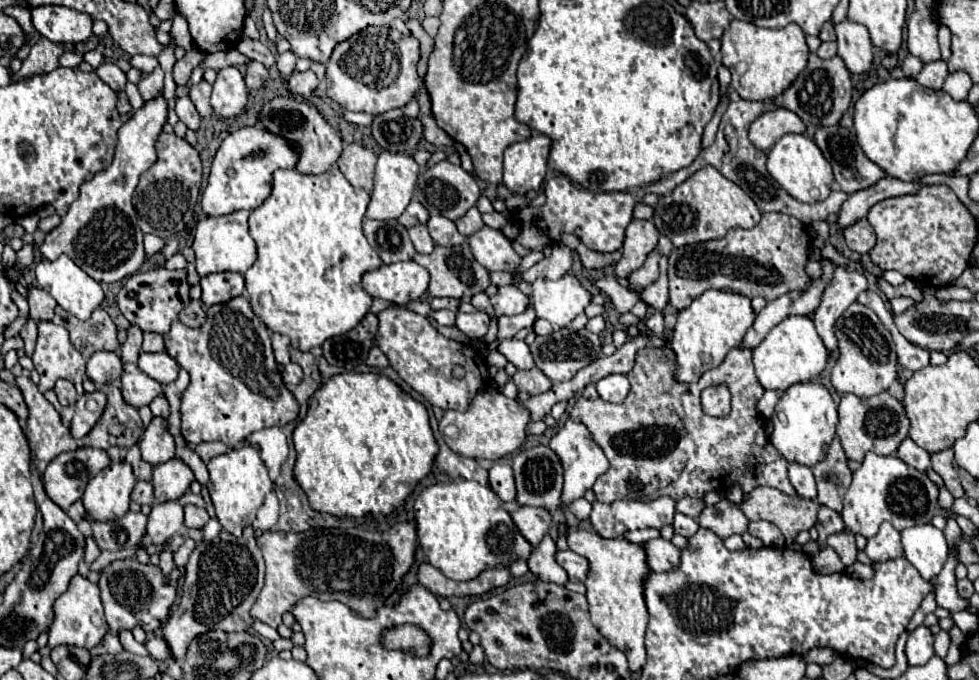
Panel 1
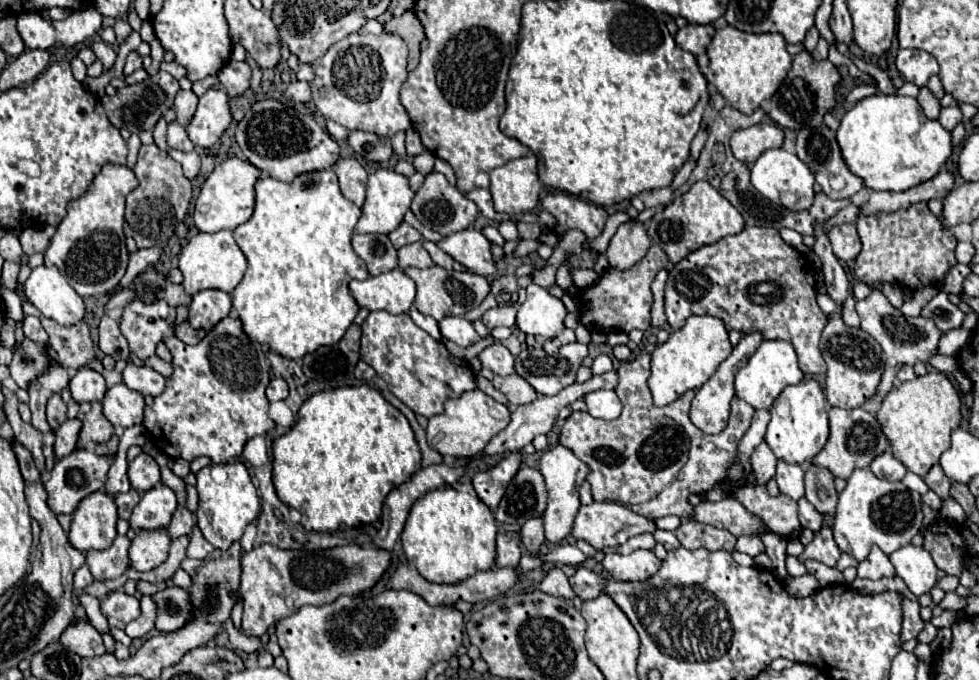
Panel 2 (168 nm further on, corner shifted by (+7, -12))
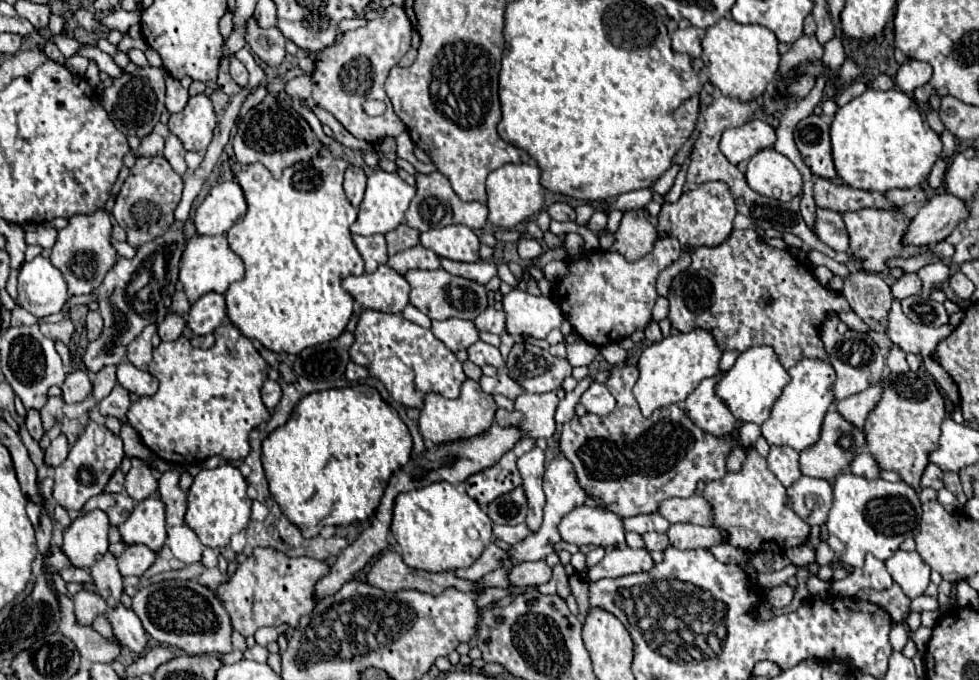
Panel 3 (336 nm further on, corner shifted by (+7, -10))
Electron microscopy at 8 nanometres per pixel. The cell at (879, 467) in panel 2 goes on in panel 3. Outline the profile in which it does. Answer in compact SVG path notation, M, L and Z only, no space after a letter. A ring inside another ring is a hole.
M859 452L855 454L855 458L851 460L851 466L845 470L849 474L861 476L861 478L879 478L879 466L875 462L875 458L869 452Z

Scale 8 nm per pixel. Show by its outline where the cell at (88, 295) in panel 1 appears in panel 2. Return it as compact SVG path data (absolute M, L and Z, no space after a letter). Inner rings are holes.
M55 266L33 268L25 282L25 296L43 316L61 326L77 324L85 316L83 298L67 284L67 280L63 280Z

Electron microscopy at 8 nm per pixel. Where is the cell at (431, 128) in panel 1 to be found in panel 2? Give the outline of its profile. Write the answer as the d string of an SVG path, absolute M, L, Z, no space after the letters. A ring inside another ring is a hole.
M409 128L409 130L407 130L407 154L413 158L413 156L417 156L417 154L421 154L421 152L425 152L423 142L419 140L419 134L417 134L413 128Z

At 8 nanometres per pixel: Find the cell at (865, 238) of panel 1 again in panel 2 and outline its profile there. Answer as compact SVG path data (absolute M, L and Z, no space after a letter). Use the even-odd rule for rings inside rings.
M855 224L833 226L829 232L829 240L831 240L835 256L843 262L855 260L855 256L859 256L859 252L861 252L861 240L855 230Z

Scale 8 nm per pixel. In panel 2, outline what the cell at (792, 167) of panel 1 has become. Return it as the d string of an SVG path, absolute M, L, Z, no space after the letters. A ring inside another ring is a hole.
M775 148L775 150L767 150L759 156L759 160L755 162L755 166L751 168L751 184L769 200L773 202L781 202L781 194L783 192L791 192L795 196L799 196L799 208L807 210L811 208L813 200L815 200L815 176L809 168L807 162L799 160L797 154L787 152L785 148Z

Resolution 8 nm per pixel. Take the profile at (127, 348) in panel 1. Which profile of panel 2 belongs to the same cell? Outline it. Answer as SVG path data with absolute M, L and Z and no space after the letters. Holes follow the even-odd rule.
M103 316L99 324L99 350L113 356L113 360L123 360L129 356L129 344L119 330L119 322L109 316Z

